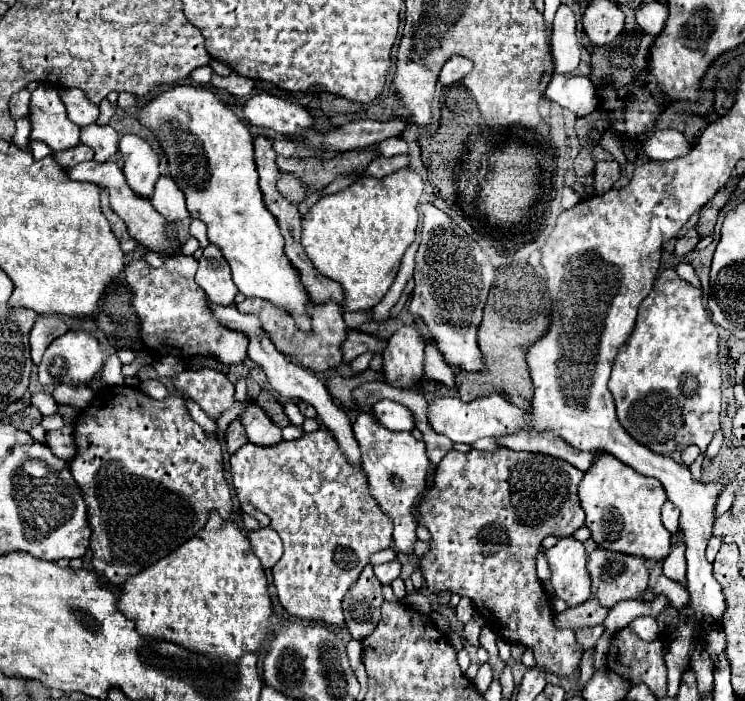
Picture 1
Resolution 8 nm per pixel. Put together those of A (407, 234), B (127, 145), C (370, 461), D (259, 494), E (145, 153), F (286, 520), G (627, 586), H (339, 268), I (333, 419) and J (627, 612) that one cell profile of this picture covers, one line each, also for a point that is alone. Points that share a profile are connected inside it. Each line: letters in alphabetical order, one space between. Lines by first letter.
A H
B E
C
D F
G
I
J

